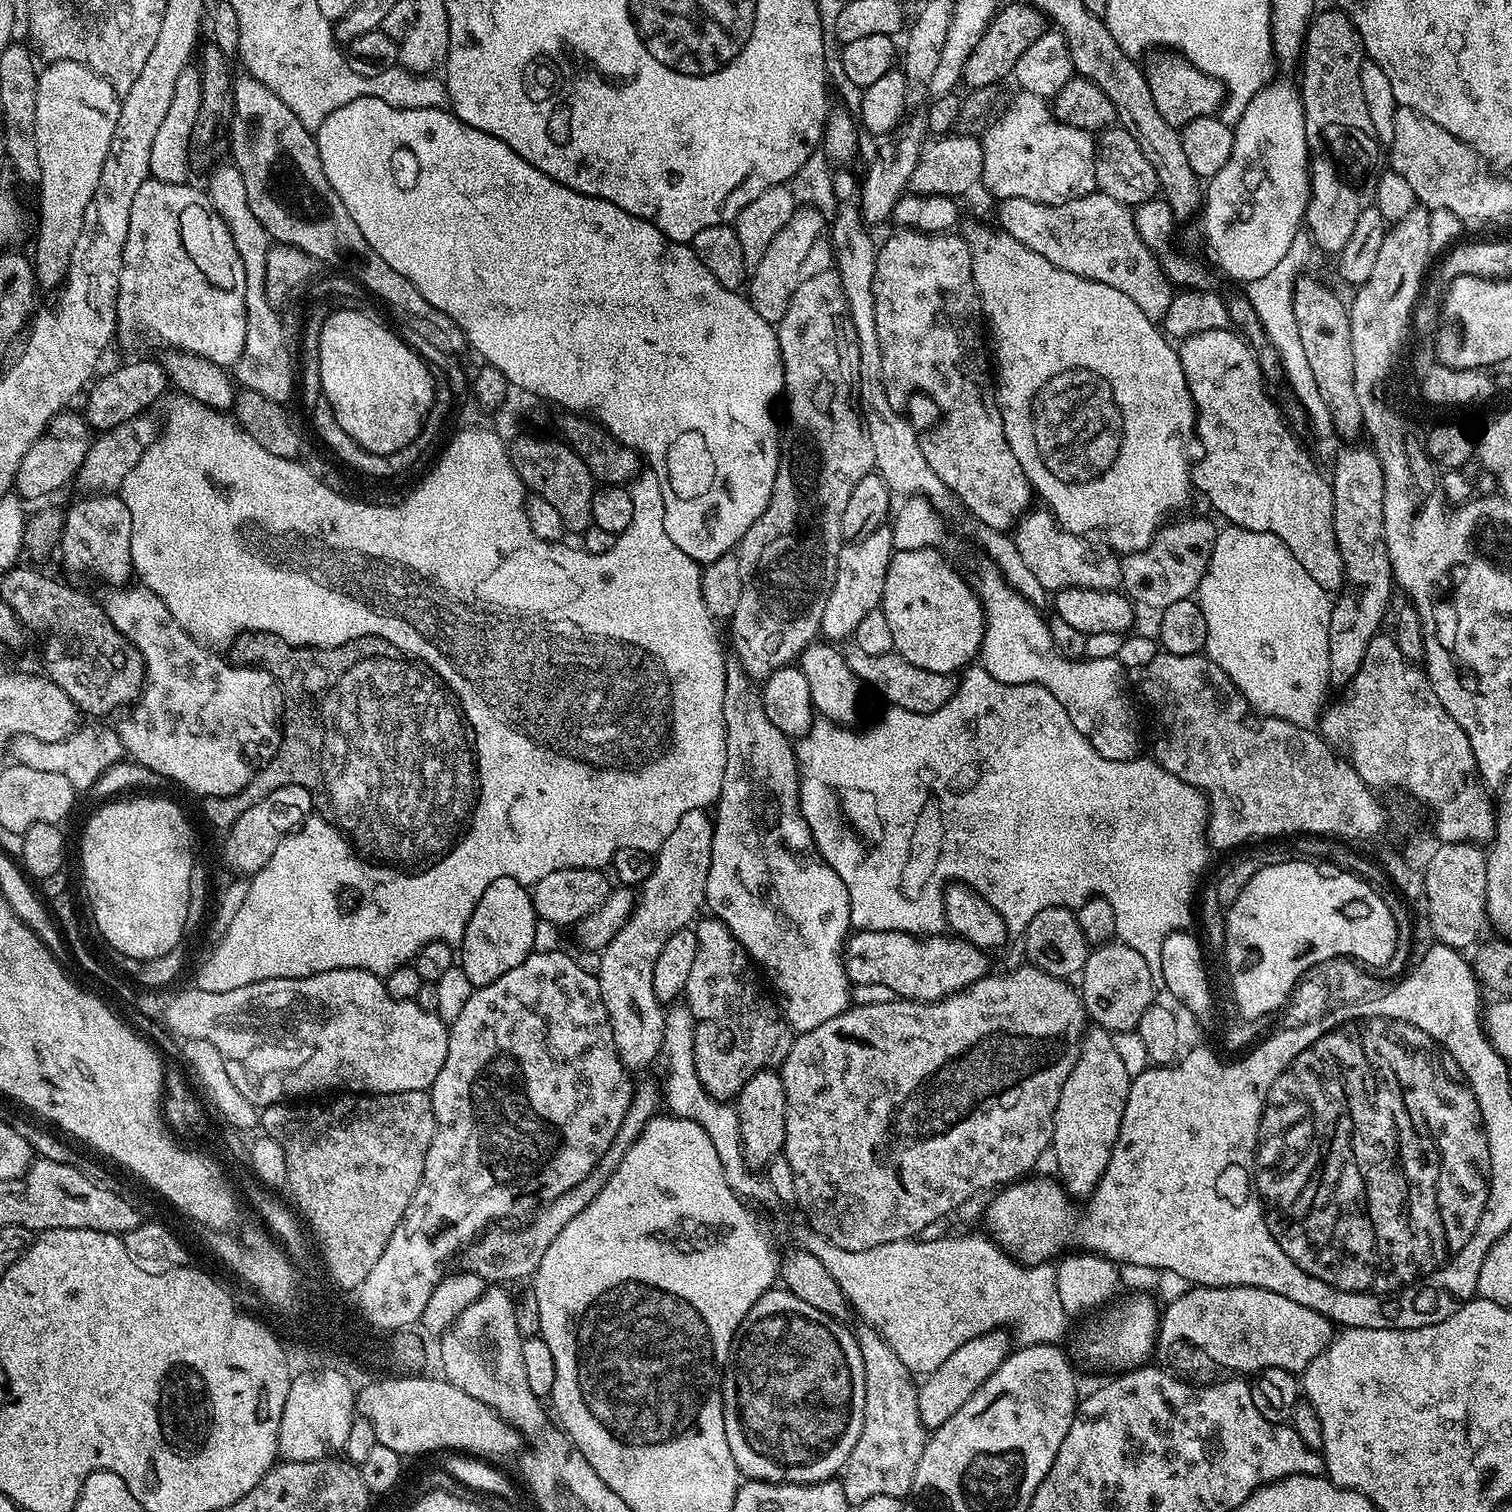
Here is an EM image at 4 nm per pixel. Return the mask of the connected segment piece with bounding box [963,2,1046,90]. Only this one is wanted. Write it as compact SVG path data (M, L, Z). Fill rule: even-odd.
M1006 3L999 9L996 16L983 34L978 46L966 62L963 83L969 84L969 89L992 88L999 80L1004 80L1013 75L1016 71L1016 63L1026 50L1032 45L1043 32L1046 31L1046 17L1037 8L1031 8L1028 3L1020 4Z

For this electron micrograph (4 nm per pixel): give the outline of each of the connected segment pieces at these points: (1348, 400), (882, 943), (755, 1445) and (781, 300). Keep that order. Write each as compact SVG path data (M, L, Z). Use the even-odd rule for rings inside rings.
M1305 274L1296 279L1294 286L1294 318L1298 321L1298 334L1302 337L1302 347L1306 359L1310 362L1310 370L1314 373L1318 391L1326 406L1330 406L1330 418L1335 435L1341 436L1344 442L1352 442L1356 435L1361 435L1364 427L1362 405L1358 403L1358 394L1354 390L1354 346L1350 346L1350 318L1348 304L1336 297L1332 288L1327 288L1320 280L1315 280L1311 274Z
M859 929L845 941L841 956L851 985L884 985L903 1000L944 1000L985 975L985 953L955 934L920 937L909 932Z
M770 1290L762 1294L762 1298L758 1298L758 1302L754 1302L752 1309L745 1314L744 1321L740 1324L738 1339L724 1369L726 1442L730 1446L730 1454L741 1477L748 1480L768 1480L771 1484L817 1484L823 1480L833 1479L843 1469L846 1458L850 1458L850 1450L854 1450L854 1442L858 1442L858 1434L862 1434L866 1406L864 1363L853 1329L847 1328L847 1323L830 1318L830 1314L822 1314L822 1310L814 1310L814 1306L802 1302L802 1298L794 1298L794 1294L786 1290L776 1291Z
M797 207L790 222L786 222L786 226L774 236L774 242L766 248L766 254L762 254L762 262L751 269L746 281L746 295L754 310L758 310L768 324L779 325L790 306L790 298L794 298L794 290L798 290L802 282L814 278L814 274L829 271L833 264L830 224L825 213L819 208Z

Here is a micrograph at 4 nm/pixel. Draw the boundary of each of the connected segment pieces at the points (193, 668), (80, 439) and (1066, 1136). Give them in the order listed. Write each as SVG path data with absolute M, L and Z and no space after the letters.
M116 586L102 596L104 613L144 659L144 688L140 699L124 714L129 716L121 715L120 724L115 725L125 753L139 767L141 764L189 788L197 798L238 794L257 770L271 762L282 743L282 701L275 678L263 668L234 664L225 657L224 661L216 653L219 651L201 644L178 626L174 614L166 610L166 602L162 602L154 590L132 587Z
M72 411L59 412L48 425L47 434L41 436L39 440L35 440L30 446L30 450L26 450L14 481L15 491L25 501L31 502L31 500L38 499L39 496L48 496L51 492L58 491L64 483L79 473L81 464L89 452L92 430L81 413Z
M1092 1026L1085 1031L1078 1062L1070 1070L1070 1078L1066 1078L1058 1098L1050 1152L1056 1155L1059 1183L1072 1198L1091 1196L1097 1184L1105 1179L1104 1171L1122 1126L1132 1076L1112 1040L1113 1033L1102 1027Z

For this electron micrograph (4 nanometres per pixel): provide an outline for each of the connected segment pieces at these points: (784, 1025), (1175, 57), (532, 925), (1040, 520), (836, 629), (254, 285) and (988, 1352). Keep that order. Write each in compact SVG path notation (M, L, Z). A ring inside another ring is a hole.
M705 918L697 919L694 924L696 937L698 938L698 955L694 958L694 966L690 970L690 978L686 978L683 999L686 1001L686 1006L690 1010L690 1014L696 1023L696 1029L694 1030L694 1070L698 1070L698 1078L702 1082L702 1086L715 1100L728 1102L738 1095L747 1080L754 1078L754 1074L775 1069L784 1063L784 1059L788 1057L788 1051L792 1045L794 1033L791 1026L788 1025L788 1021L784 1019L784 1013L778 1007L777 1001L775 999L772 1001L771 998L760 989L759 982L752 977L752 968L754 969L753 961L749 960L748 951L740 945L738 938L734 938L731 928L715 918L704 919Z
M1156 54L1152 58L1146 64L1150 94L1154 98L1154 106L1158 106L1158 114L1162 114L1172 128L1182 130L1194 122L1194 118L1211 116L1223 108L1226 93L1221 80L1215 80L1210 74L1198 70L1179 54Z
M503 876L486 886L458 945L458 965L470 978L473 989L498 982L506 970L514 970L514 966L532 955L537 947L536 924L538 917L532 905L532 894L525 885Z
M1032 510L1021 516L1014 529L1014 539L1018 554L1022 554L1026 566L1030 566L1030 570L1046 590L1116 590L1121 587L1121 557L1107 546L1099 548L1098 545L1091 544L1091 539L1067 532L1047 510Z
M885 526L874 530L874 534L866 538L845 543L841 547L840 568L836 571L836 581L830 590L830 598L826 598L826 614L822 614L820 627L821 633L829 641L847 641L858 630L858 622L862 622L866 614L880 608L882 590L886 586L886 570L890 570L894 551L892 531L891 527Z
M214 198L212 204L226 222L240 261L244 264L246 342L234 365L235 379L241 389L249 388L274 402L287 405L292 396L292 387L297 387L298 372L296 368L292 369L292 352L288 349L288 336L280 321L281 313L270 306L266 298L266 254L270 247L270 237L262 222L254 218L254 210L250 210L250 198Z
M1007 1331L987 1332L978 1338L970 1338L970 1342L962 1342L962 1346L958 1346L958 1350L954 1350L954 1354L938 1366L938 1370L927 1373L916 1389L918 1414L925 1429L935 1430L942 1426L942 1422L949 1420L954 1410L958 1410L958 1406L962 1406L962 1402L966 1402L966 1398L970 1398L970 1394L974 1394L974 1390L978 1390L978 1386L982 1386L982 1382L986 1382L998 1366L1002 1366L1013 1348L1013 1337Z

